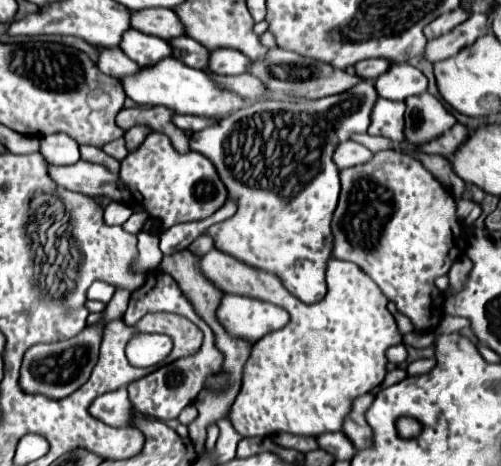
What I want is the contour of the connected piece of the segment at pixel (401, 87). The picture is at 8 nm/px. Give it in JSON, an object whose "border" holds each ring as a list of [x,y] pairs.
{"border":[[[391,64],[391,68],[375,80],[375,90],[387,100],[407,100],[427,90],[427,78],[411,64]]]}

